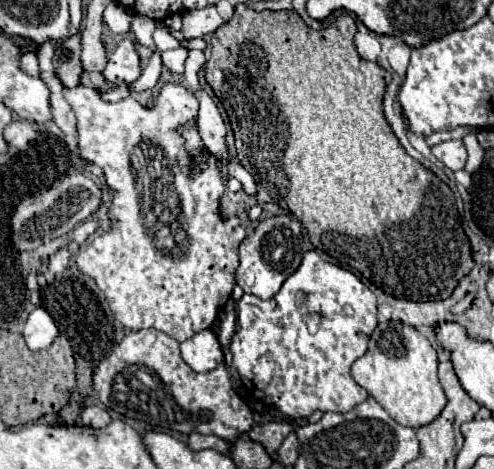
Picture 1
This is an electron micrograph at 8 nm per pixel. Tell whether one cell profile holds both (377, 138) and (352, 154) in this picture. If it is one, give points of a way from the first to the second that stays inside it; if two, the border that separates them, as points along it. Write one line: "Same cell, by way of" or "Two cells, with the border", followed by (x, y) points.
Same cell, by way of (360, 137)

